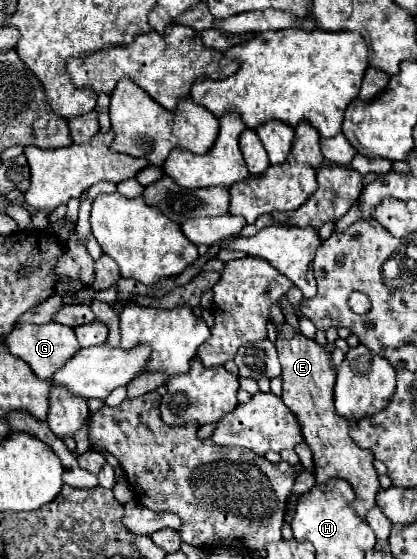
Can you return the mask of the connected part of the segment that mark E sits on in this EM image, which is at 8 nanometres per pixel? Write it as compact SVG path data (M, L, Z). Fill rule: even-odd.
M284 324L282 330L278 332L276 348L282 364L282 400L300 422L304 442L312 450L316 484L322 486L332 478L348 480L356 494L356 500L352 502L356 506L356 514L362 520L366 520L366 514L378 506L376 504L376 494L380 490L378 472L372 466L374 462L372 452L360 448L350 438L352 424L338 416L334 410L336 372L330 368L330 352L320 348L314 340L308 340L306 336L294 332L288 324Z

